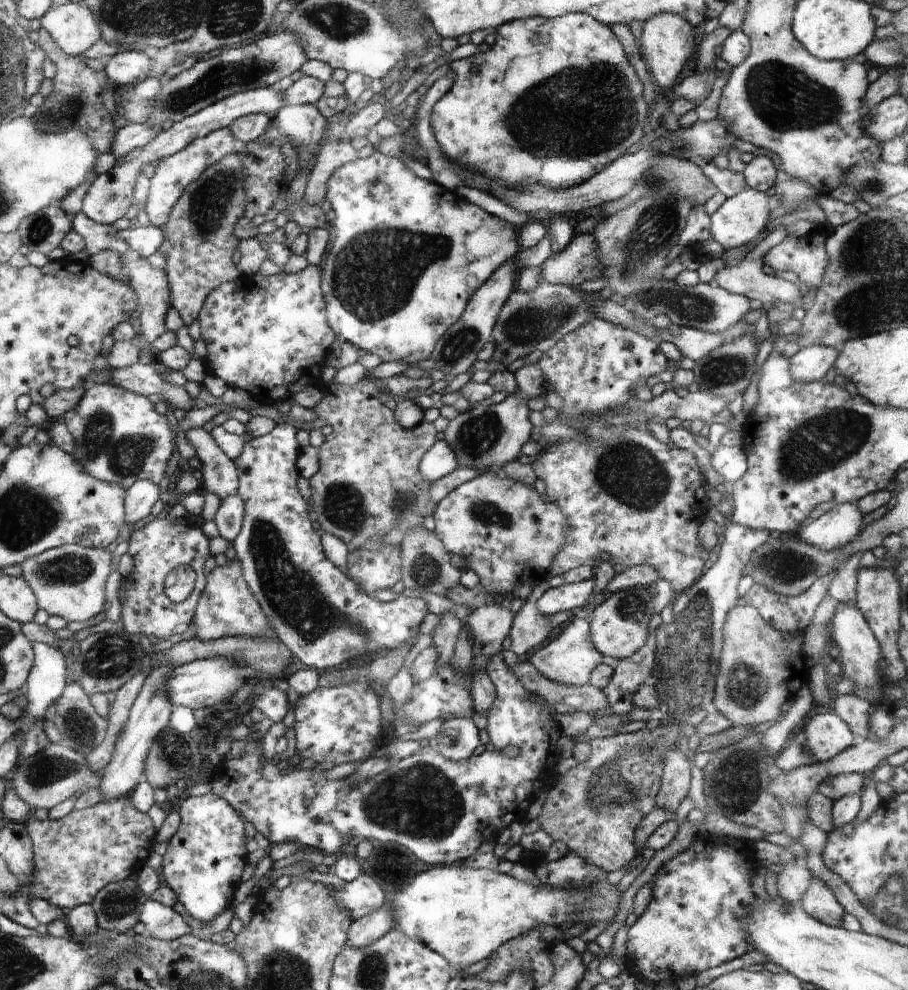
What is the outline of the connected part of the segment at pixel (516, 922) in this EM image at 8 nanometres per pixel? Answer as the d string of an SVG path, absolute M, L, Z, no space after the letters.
M440 865L430 870L421 872L406 888L392 891L387 895L387 904L391 908L394 927L398 927L407 937L423 943L443 956L450 966L457 970L458 967L477 966L497 951L502 944L508 942L530 929L545 926L574 926L574 924L597 922L611 924L618 911L620 893L617 886L610 885L606 874L599 881L587 889L574 891L558 890L548 884L539 887L523 883L506 873L497 870L474 869L461 866Z

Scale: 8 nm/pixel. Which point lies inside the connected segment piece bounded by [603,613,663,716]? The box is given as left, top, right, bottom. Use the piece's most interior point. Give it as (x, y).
(631, 672)

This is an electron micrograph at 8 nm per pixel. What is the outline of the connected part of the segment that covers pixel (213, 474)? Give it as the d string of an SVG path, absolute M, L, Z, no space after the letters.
M202 427L190 428L185 435L201 460L205 478L203 491L216 494L220 500L235 495L239 487L235 462L220 450L211 434Z

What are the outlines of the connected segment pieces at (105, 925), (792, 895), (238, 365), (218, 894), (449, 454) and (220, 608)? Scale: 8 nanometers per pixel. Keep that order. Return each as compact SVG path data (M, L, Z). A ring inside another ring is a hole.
M128 878L104 886L96 894L91 905L98 926L104 932L128 935L139 921L141 906L147 898L138 883Z
M804 857L781 866L784 869L777 873L777 892L785 901L800 906L813 881L813 874L808 870Z
M308 265L297 273L278 273L275 275L262 275L259 271L251 275L238 275L233 281L221 284L215 288L206 297L202 310L199 312L198 324L200 324L201 337L206 345L206 356L204 363L208 374L222 378L228 387L236 387L249 392L254 400L260 404L280 405L286 400L291 400L297 392L310 392L310 388L324 388L322 381L322 370L325 368L325 362L329 351L335 347L335 332L327 323L326 301L323 295L322 286L322 268L318 265Z
M208 793L201 796L181 798L174 807L181 818L178 830L167 840L167 851L163 855L163 864L159 873L164 885L170 887L178 900L184 905L186 912L194 919L206 922L218 916L233 903L234 892L242 883L242 872L248 863L246 850L244 820L230 806L226 799Z
M435 441L419 462L419 471L432 482L458 467L458 459L446 441Z
M228 560L223 566L216 566L206 574L206 584L195 608L193 622L196 625L198 639L213 641L225 636L245 636L257 639L269 635L273 629L250 587L242 576L241 562Z

